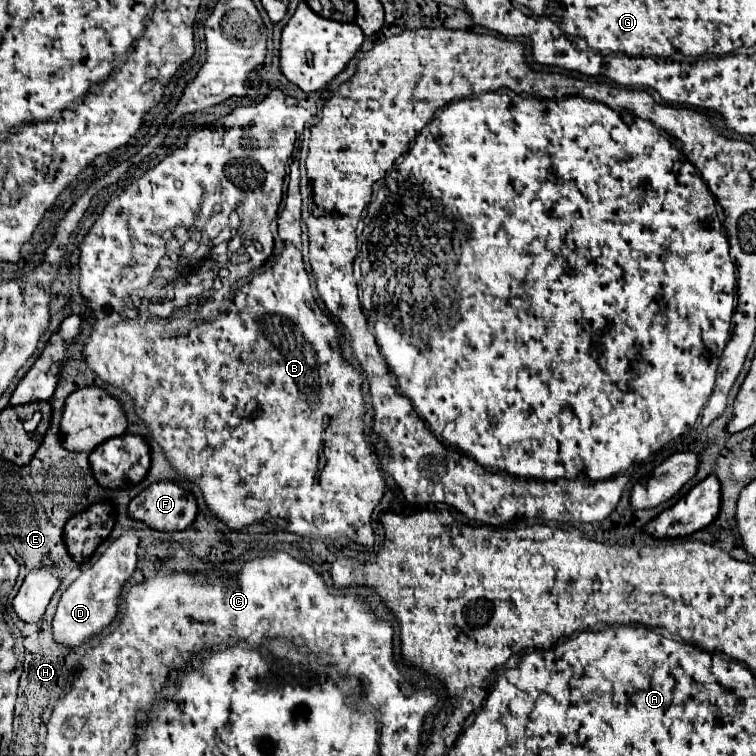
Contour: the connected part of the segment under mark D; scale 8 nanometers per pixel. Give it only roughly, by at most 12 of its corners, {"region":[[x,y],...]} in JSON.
{"region":[[126,530],[62,594],[54,638],[78,646],[118,610],[138,562]]}

